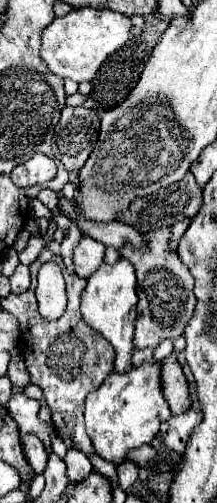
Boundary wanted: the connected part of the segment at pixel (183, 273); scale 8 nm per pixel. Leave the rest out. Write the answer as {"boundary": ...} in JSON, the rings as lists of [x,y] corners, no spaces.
{"boundary":[[[157,228],[149,232],[151,246],[147,250],[133,250],[133,246],[125,244],[119,254],[127,258],[137,272],[137,320],[135,320],[135,348],[157,348],[163,340],[175,340],[185,334],[185,324],[191,320],[195,308],[193,296],[193,276],[187,266],[179,260],[177,254],[171,254],[169,244],[169,228]]]}

